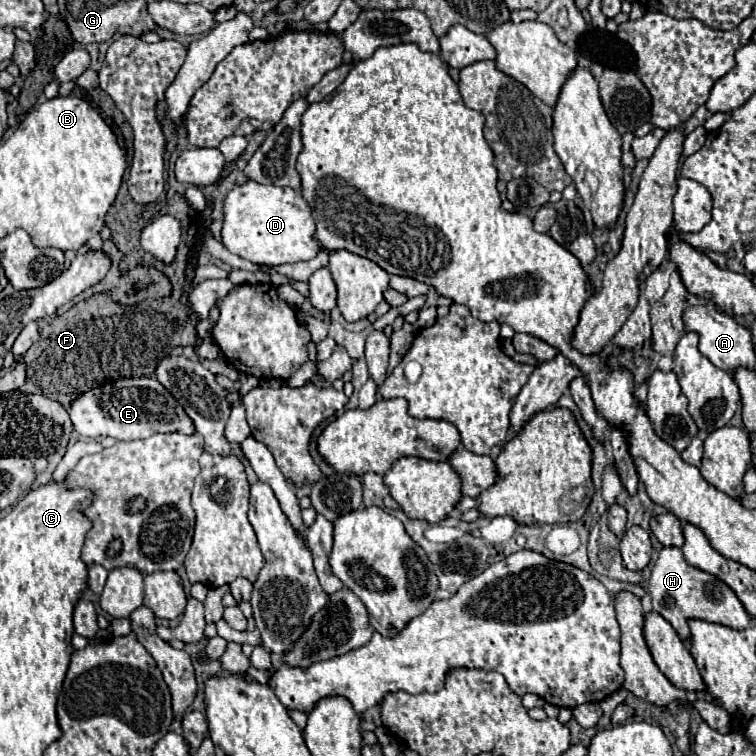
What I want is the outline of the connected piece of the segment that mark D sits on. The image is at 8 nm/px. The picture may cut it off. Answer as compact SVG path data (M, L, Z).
M246 181L234 187L224 201L224 223L222 223L222 243L224 247L252 263L276 267L284 263L298 263L312 259L320 245L314 241L314 219L304 197L290 187L260 185L256 181Z

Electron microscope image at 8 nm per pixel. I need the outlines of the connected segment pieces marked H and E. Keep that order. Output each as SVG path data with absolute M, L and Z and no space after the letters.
M664 547L652 567L650 579L648 579L648 593L652 597L654 611L660 613L680 635L684 641L684 623L688 619L702 619L710 623L720 623L732 629L746 629L752 621L752 617L742 607L736 593L722 583L718 577L704 573L692 565L686 563L682 551L678 547Z
M130 377L86 391L68 407L74 429L86 437L114 437L118 441L146 439L154 433L184 433L194 435L194 423L182 405L166 391L158 379Z

